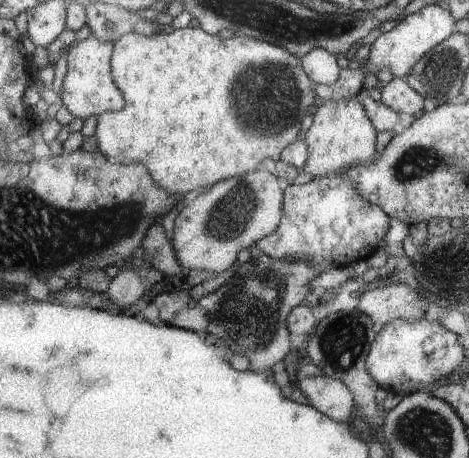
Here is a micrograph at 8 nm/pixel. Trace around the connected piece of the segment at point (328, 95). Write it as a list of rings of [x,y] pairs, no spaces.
[[[342,68],[338,77],[328,85],[314,84],[314,93],[325,101],[340,101],[356,98],[363,92],[366,72],[361,68]]]

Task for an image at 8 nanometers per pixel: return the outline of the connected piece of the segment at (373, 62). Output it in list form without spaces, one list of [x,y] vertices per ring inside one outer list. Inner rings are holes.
[[[437,4],[423,6],[414,13],[402,17],[395,24],[385,27],[370,44],[365,61],[366,72],[376,74],[379,70],[387,68],[393,77],[403,78],[427,51],[451,35],[451,26],[453,26],[451,13],[439,8]]]

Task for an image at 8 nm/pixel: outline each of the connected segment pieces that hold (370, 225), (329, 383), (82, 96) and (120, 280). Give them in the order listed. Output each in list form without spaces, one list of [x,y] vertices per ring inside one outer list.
[[[339,175],[312,178],[302,185],[285,187],[280,223],[273,232],[256,240],[253,250],[274,259],[303,259],[327,269],[349,265],[379,246],[390,219],[384,209],[361,198],[351,179]]]
[[[325,375],[308,376],[297,381],[308,404],[337,421],[347,422],[349,411],[354,405],[352,393],[341,381]]]
[[[95,33],[82,41],[75,42],[67,55],[67,71],[63,79],[61,101],[78,119],[101,116],[107,111],[119,112],[124,107],[124,97],[112,75],[114,44],[101,40]]]
[[[122,267],[112,279],[107,294],[111,302],[125,311],[128,306],[137,302],[137,298],[143,294],[143,284],[133,270],[125,270]]]

